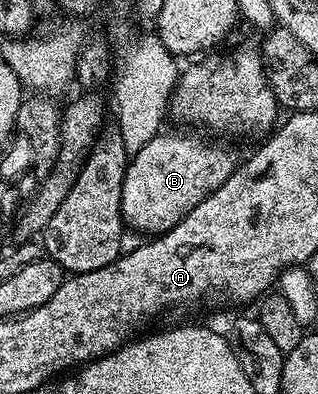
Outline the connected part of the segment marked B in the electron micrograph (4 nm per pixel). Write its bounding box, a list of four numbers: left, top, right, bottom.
[122,132,240,236]

